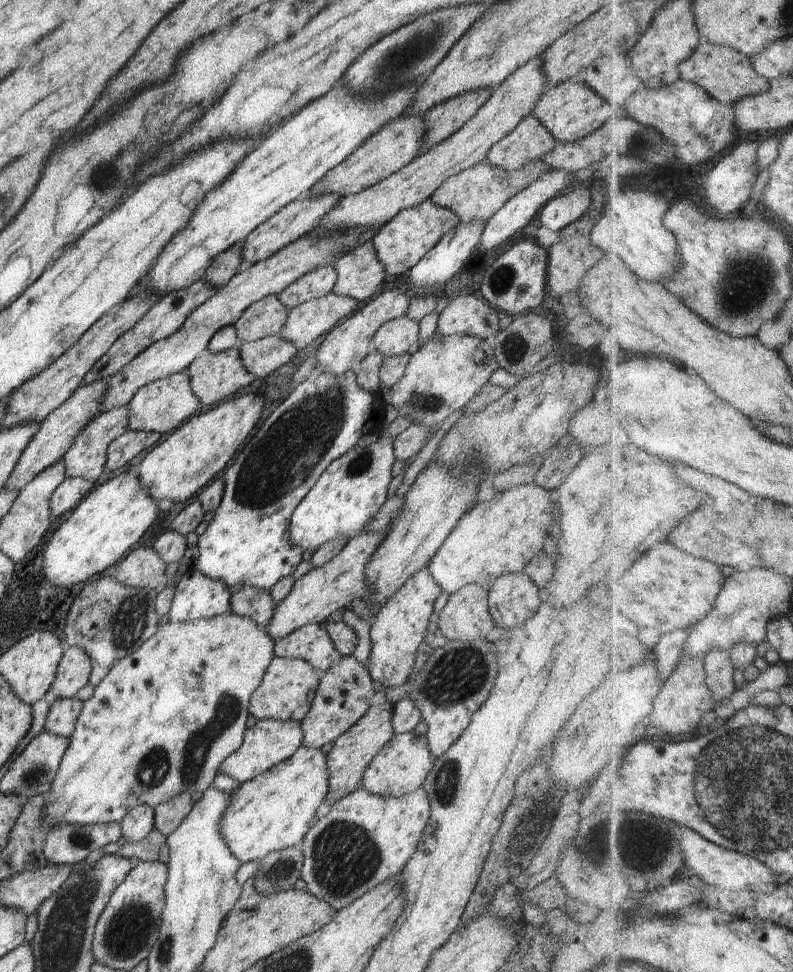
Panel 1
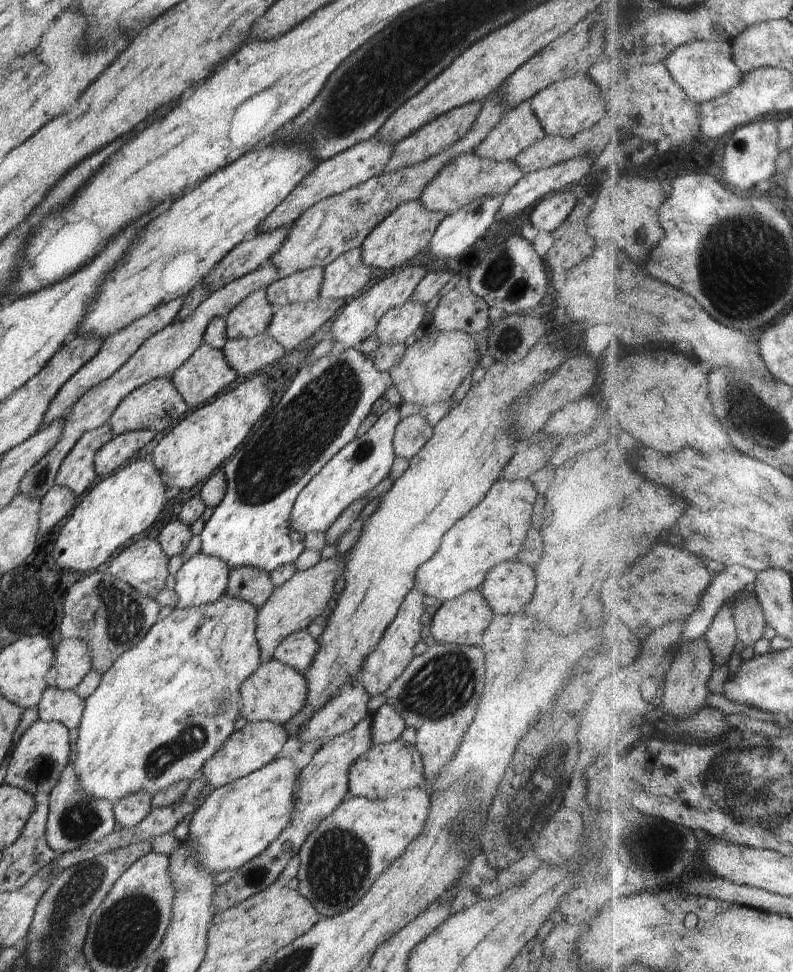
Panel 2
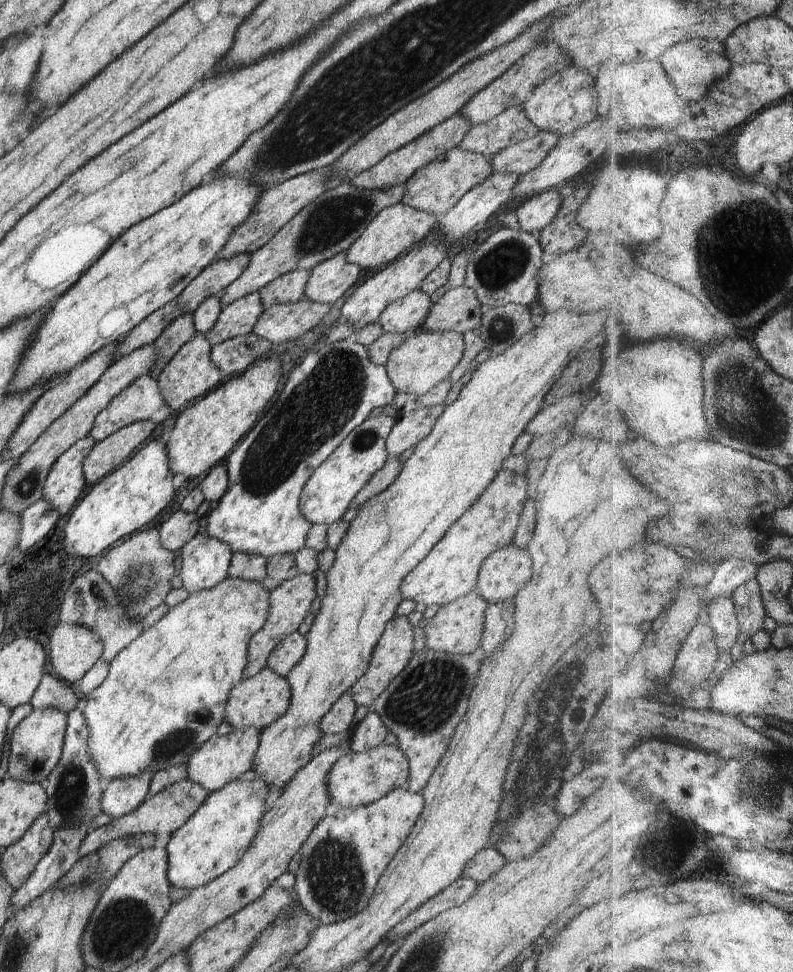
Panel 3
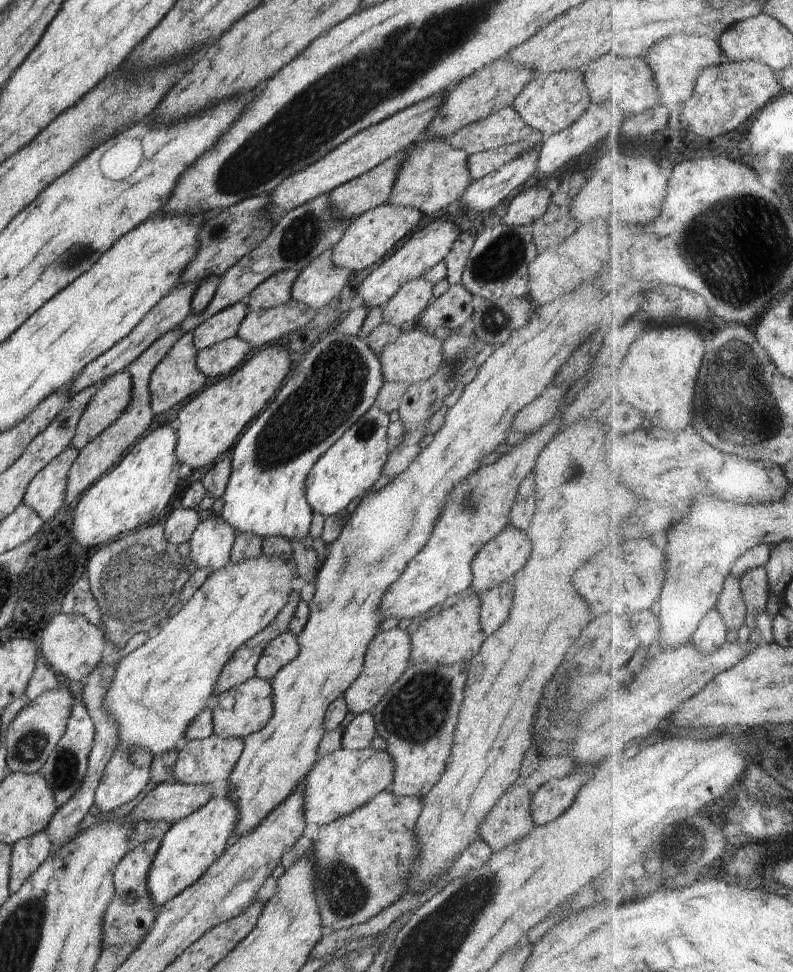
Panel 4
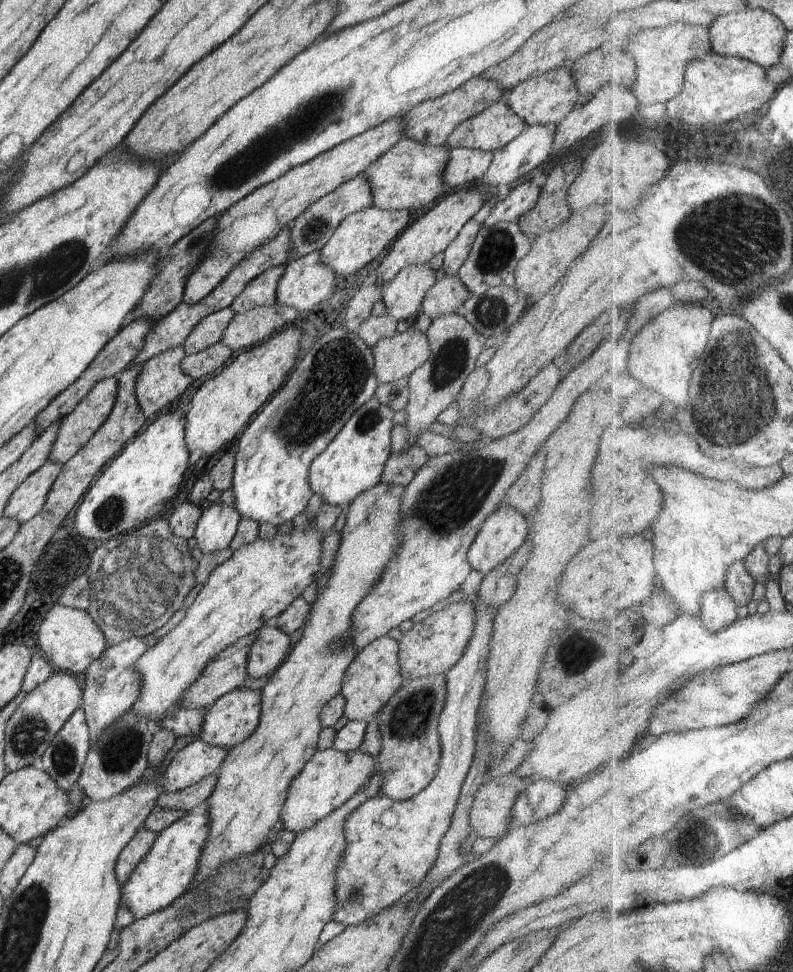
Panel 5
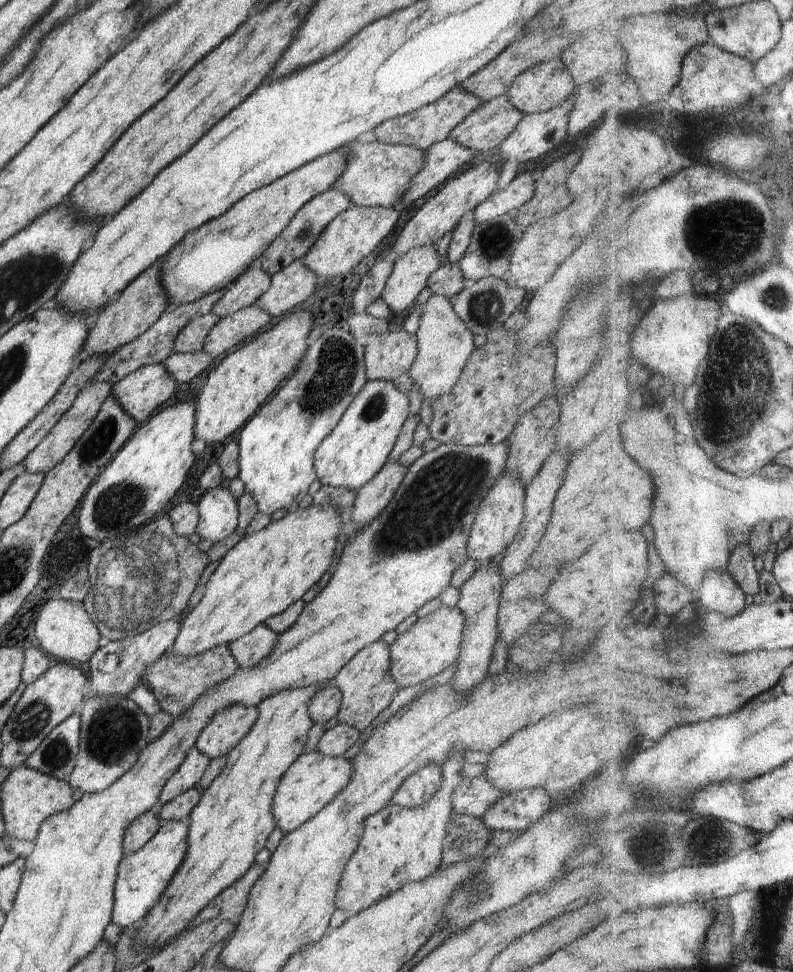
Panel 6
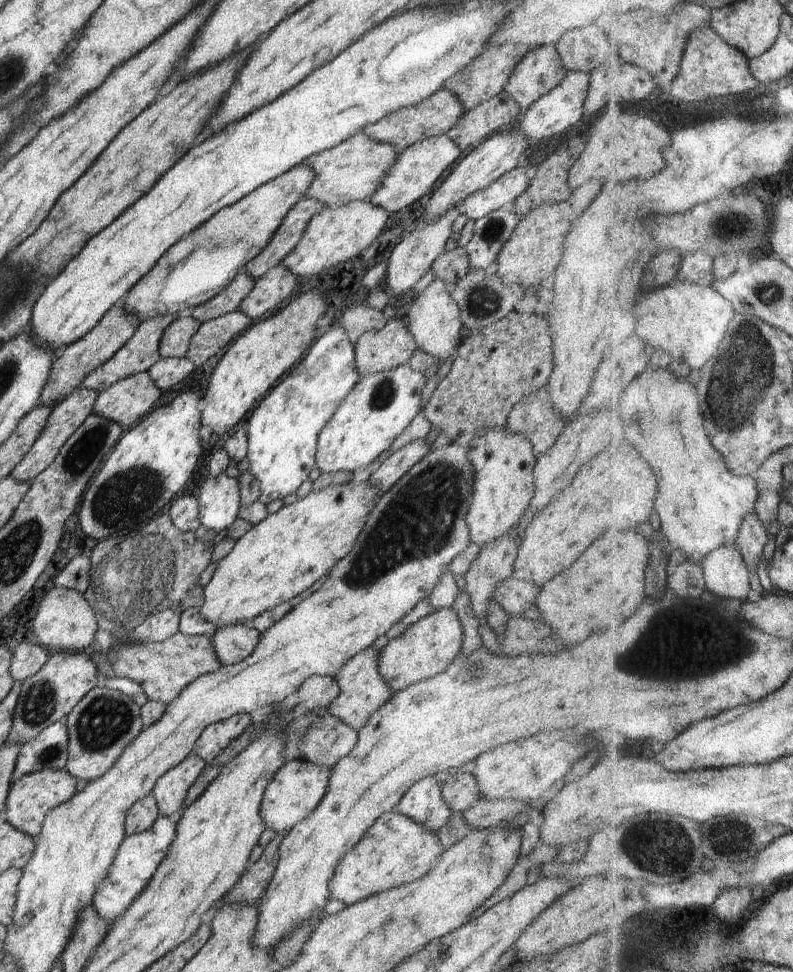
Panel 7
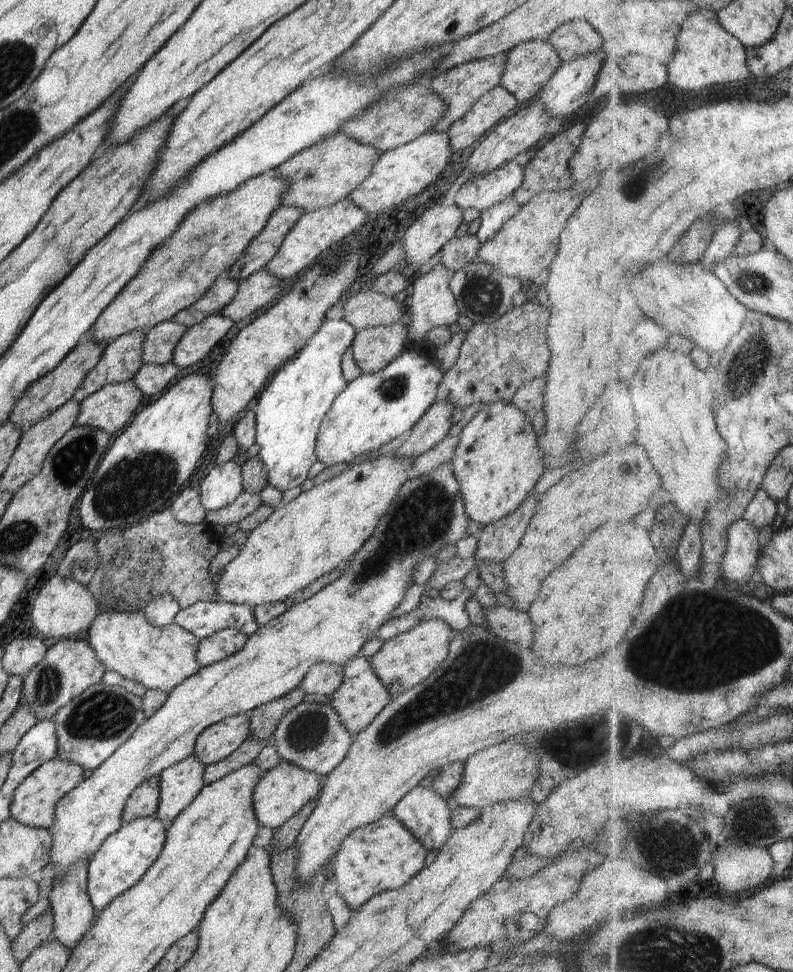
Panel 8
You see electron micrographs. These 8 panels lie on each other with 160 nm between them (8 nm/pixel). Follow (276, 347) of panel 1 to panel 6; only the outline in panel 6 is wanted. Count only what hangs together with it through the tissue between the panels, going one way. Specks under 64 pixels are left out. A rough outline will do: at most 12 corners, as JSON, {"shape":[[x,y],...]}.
{"shape":[[204,351],[163,360],[178,385],[204,372],[214,357]]}

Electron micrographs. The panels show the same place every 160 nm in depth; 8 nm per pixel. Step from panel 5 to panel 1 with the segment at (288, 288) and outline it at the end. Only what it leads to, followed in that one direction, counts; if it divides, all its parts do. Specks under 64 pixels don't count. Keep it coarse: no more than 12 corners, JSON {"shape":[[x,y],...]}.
{"shape":[[371,241],[332,267],[332,292],[368,302],[382,290],[386,268]]}

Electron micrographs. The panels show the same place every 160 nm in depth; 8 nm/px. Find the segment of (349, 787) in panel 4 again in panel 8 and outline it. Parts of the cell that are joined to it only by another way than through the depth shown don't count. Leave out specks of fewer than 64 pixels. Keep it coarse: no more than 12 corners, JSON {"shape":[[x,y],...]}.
{"shape":[[286,761],[251,798],[258,824],[280,828],[318,798],[323,779]]}

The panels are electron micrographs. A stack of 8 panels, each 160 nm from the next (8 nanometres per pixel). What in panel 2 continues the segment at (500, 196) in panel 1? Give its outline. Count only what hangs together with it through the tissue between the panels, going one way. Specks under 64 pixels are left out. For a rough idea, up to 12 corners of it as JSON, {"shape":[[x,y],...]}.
{"shape":[[456,155],[421,192],[426,210],[455,214],[503,197],[522,177],[512,161]]}

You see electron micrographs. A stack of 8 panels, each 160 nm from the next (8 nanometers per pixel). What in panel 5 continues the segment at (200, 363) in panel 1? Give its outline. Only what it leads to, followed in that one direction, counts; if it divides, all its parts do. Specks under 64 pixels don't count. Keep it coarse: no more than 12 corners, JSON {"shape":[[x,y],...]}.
{"shape":[[184,348],[142,366],[134,392],[146,418],[195,382],[182,372]]}

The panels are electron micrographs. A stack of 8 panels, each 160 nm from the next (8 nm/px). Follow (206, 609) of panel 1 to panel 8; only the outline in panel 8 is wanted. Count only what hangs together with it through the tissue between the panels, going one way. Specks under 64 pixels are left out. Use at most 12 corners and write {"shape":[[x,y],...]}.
{"shape":[[216,465],[200,484],[202,506],[217,511],[243,491],[241,466]]}

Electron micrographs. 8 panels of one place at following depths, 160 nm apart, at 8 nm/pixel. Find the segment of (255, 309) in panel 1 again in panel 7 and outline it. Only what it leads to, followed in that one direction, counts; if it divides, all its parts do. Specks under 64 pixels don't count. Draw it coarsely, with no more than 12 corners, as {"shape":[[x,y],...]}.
{"shape":[[189,315],[161,334],[161,357],[182,358],[202,323]]}

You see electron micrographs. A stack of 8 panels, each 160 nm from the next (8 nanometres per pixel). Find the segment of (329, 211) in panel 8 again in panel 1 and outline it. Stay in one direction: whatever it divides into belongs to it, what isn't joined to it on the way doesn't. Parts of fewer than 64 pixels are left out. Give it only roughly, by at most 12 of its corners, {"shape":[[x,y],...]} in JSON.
{"shape":[[431,200],[371,241],[386,274],[412,270],[460,220]]}

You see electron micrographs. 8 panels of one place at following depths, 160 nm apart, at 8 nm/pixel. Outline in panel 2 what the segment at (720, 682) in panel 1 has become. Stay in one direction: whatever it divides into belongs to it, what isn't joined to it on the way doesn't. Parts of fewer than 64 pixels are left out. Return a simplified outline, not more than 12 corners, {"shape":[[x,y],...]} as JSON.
{"shape":[[724,605],[705,637],[716,668],[728,664],[739,640],[735,609]]}

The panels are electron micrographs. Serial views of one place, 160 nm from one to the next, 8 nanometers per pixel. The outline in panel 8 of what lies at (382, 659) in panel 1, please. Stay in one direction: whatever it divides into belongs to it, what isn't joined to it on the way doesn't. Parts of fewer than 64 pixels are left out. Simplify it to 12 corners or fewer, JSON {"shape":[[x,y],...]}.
{"shape":[[369,659],[345,662],[327,697],[353,736],[392,699]]}

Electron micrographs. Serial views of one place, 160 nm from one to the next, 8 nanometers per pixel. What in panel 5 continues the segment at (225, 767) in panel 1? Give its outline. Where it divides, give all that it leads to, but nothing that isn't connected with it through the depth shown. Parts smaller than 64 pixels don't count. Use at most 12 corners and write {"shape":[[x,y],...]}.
{"shape":[[194,740],[176,752],[163,776],[175,792],[214,776],[224,748]]}

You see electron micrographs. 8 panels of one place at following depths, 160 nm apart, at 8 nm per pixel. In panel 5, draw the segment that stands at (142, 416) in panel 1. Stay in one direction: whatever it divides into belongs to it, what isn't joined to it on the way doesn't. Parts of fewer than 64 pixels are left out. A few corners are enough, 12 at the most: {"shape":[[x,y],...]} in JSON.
{"shape":[[118,378],[100,380],[62,419],[48,461],[64,465],[105,424]]}

